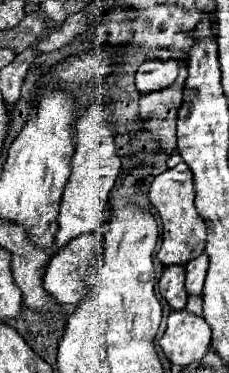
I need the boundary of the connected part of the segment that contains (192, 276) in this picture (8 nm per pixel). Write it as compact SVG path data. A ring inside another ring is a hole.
M200 254L198 258L190 260L190 264L186 264L186 290L188 290L188 294L196 294L196 296L202 294L206 270L208 270L208 256L206 254Z

